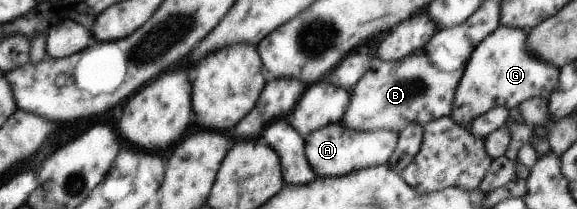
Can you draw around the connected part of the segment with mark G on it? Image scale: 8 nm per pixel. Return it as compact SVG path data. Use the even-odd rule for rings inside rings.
M499 25L488 38L484 38L484 42L480 42L480 50L472 54L468 74L460 78L460 90L456 90L456 102L452 104L449 116L469 129L474 118L493 107L510 110L529 99L548 98L558 88L558 78L559 70L528 52L527 34Z

